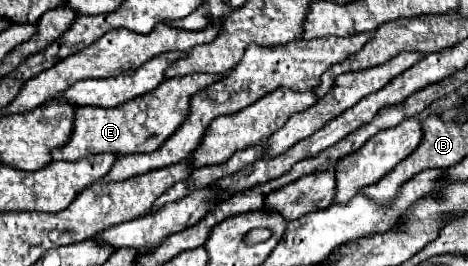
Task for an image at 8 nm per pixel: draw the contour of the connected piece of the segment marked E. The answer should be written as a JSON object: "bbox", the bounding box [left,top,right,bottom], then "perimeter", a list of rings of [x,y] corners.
{"bbox":[51,74,223,160],"perimeter":[[[189,74],[181,78],[163,80],[155,90],[133,98],[115,108],[97,108],[97,106],[81,106],[75,110],[75,122],[71,138],[65,146],[59,146],[51,152],[53,160],[81,160],[95,154],[137,154],[137,152],[153,152],[157,150],[187,118],[189,114],[189,98],[203,90],[205,86],[221,80],[223,76],[213,74]]]}

